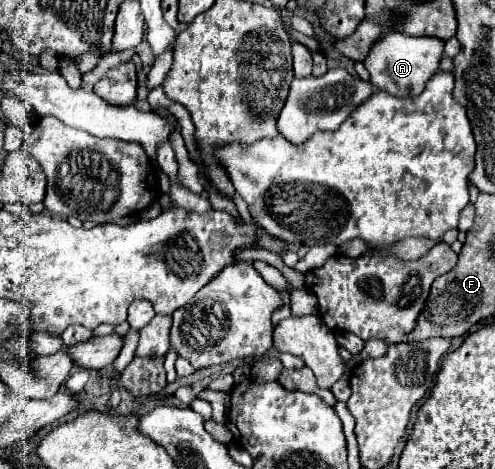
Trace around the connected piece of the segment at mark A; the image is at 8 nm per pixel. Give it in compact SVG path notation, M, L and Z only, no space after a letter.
M388 31L370 49L364 59L364 67L370 73L370 81L378 91L386 91L396 97L416 97L422 93L426 81L438 71L444 51L444 41L436 37L410 37Z

